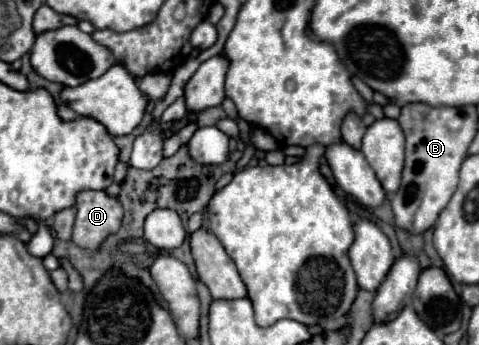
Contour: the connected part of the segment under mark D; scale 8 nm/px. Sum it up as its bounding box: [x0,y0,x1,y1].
[72,190,124,254]

